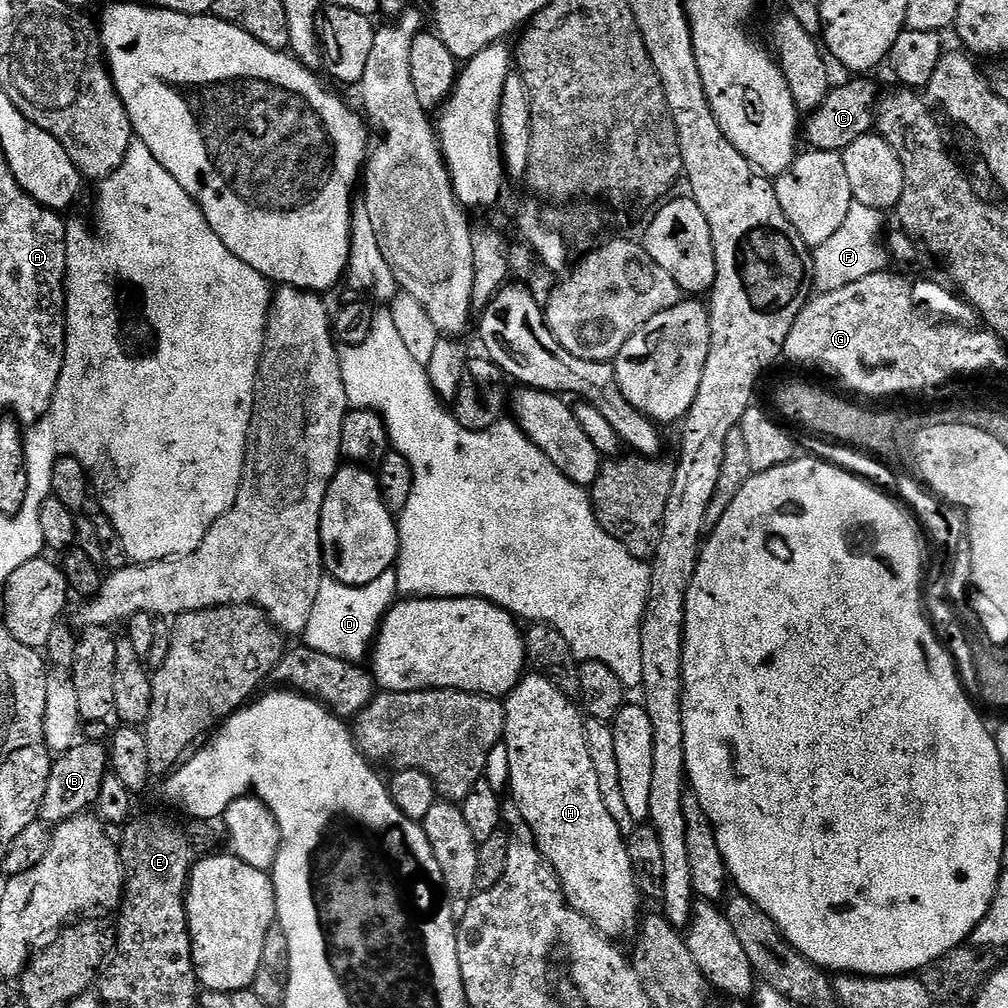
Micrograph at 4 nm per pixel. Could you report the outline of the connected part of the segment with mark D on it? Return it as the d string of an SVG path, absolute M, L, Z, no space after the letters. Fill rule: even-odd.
M395 571L382 574L382 578L374 578L374 582L357 588L325 578L322 586L318 586L318 599L314 602L314 610L310 610L303 643L322 654L334 654L334 658L363 661L373 647L381 620L397 596Z

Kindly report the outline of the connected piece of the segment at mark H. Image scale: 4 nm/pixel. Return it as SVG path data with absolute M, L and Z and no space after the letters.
M539 674L525 675L503 701L502 744L505 749L508 747L508 784L512 787L510 800L530 826L538 850L558 874L568 905L583 914L602 935L617 938L623 932L632 934L637 931L642 919L642 897L634 878L625 833L618 822L614 822L610 810L606 810L606 802L598 786L598 773L594 770L594 762L590 762L590 750L584 737L585 717L581 709L572 704L575 703Z

